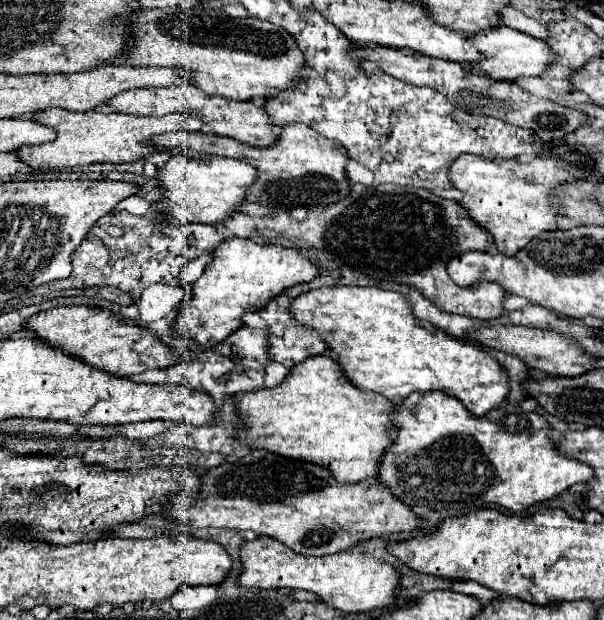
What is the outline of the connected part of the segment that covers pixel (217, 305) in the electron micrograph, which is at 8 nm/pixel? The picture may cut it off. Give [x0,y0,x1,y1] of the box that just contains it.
[172,238,318,348]

